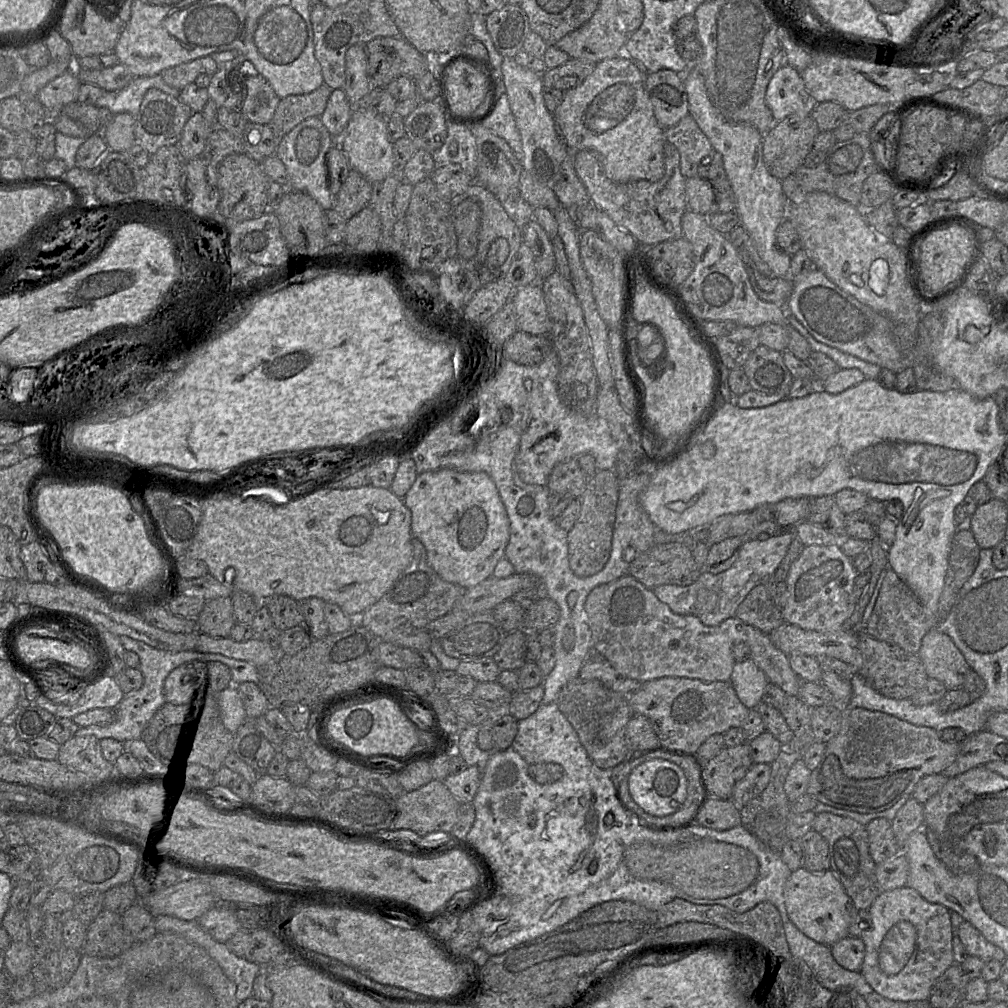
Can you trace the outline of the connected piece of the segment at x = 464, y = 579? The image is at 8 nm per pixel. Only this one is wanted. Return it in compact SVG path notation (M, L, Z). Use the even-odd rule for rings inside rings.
M446 468L418 474L403 502L411 511L412 536L424 545L428 565L444 581L468 589L492 576L498 561L505 555L510 525L497 487L487 473Z

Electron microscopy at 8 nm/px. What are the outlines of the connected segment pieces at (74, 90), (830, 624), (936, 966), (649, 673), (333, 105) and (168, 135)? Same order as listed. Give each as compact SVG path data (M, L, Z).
M67 71L43 87L37 99L49 114L60 114L63 107L77 101L80 85L75 71Z
M839 544L804 546L788 572L787 599L782 609L784 622L815 631L833 631L843 627L858 602L854 592L854 583L858 575L852 558L843 553Z
M904 886L881 892L868 909L871 925L861 933L865 955L860 973L882 997L900 1002L927 1002L937 979L954 964L952 940L955 929L950 911L941 904L927 902L916 890Z
M626 574L612 582L599 585L595 587L594 589L592 589L592 591L588 594L587 599L585 601L585 612L586 612L588 624L592 633L593 652L605 658L611 664L611 666L615 669L618 677L626 677L633 680L638 680L642 683L645 683L654 679L663 678L663 677L681 677L681 678L689 678L689 679L698 679L704 682L730 681L733 667L734 667L734 664L736 663L732 654L732 648L736 643L746 642L749 645L751 650L751 659L764 672L768 681L778 686L779 688L781 688L786 695L799 696L799 689L800 689L802 680L792 670L789 664L789 659L788 659L789 656L774 645L774 643L771 641L768 634L762 632L761 630L749 624L744 623L742 620L736 617L730 617L724 620L722 623L720 623L717 626L706 626L695 615L683 615L683 614L674 613L667 604L661 602L655 596L655 594L653 593L653 590L646 588L642 583L640 583L638 580L636 580L634 577L632 577L629 574Z
M332 90L320 119L334 139L340 139L344 134L352 111L353 105L344 90Z
M149 89L135 116L135 143L150 155L162 147L177 145L192 113L179 97Z

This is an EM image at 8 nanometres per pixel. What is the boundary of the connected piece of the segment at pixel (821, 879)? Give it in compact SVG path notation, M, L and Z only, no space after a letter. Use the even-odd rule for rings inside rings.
M800 867L792 871L784 887L784 902L791 922L804 935L827 946L832 946L837 941L848 937L848 927L855 921L857 912L844 887L830 870L822 873L814 873L804 867Z

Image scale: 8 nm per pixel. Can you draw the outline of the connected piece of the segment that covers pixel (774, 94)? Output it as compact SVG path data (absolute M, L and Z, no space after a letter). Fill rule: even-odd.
M790 65L780 67L771 77L765 102L775 122L789 115L811 115L817 104L808 93L800 72Z

